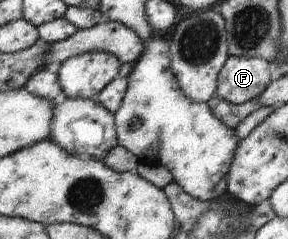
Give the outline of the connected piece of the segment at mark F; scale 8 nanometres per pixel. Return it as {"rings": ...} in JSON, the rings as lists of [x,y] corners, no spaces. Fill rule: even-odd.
{"rings":[[[229,56],[219,72],[216,95],[234,104],[258,99],[272,81],[270,65],[261,58]]]}

